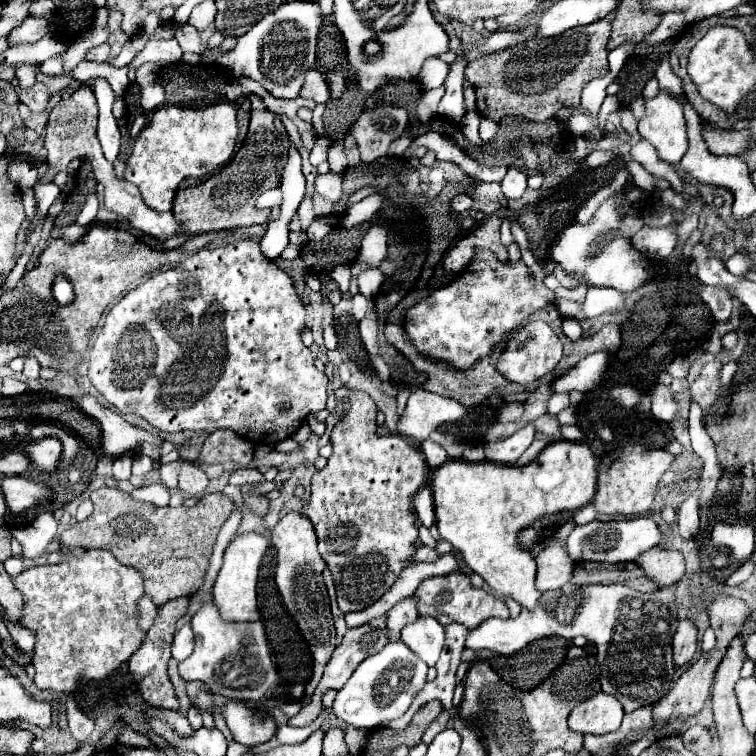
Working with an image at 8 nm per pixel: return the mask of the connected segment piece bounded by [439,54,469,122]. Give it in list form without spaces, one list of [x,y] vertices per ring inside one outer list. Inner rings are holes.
[[[459,54],[451,64],[449,64],[449,74],[445,78],[445,96],[439,104],[439,114],[449,116],[455,122],[461,122],[463,114],[465,114],[465,106],[463,106],[463,70],[467,66],[467,58],[465,54]]]

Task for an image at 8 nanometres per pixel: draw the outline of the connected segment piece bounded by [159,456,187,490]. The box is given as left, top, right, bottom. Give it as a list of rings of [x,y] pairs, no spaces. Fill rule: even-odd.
[[[179,456],[179,460],[175,462],[169,462],[169,464],[163,464],[159,470],[161,470],[161,482],[171,490],[171,488],[177,488],[177,474],[179,474],[179,466],[181,462],[187,462],[187,458]]]

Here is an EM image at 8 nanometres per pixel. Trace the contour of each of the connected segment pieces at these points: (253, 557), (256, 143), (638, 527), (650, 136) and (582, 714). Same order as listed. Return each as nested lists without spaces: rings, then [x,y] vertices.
[[[241,534],[237,536],[225,550],[223,566],[219,570],[219,576],[213,586],[213,604],[219,608],[223,622],[241,622],[241,620],[259,620],[259,608],[257,608],[257,576],[261,558],[267,550],[267,538],[261,534]]]
[[[251,94],[251,124],[249,124],[249,134],[239,152],[217,172],[217,176],[211,176],[209,180],[193,186],[179,190],[173,198],[173,216],[181,224],[183,232],[179,230],[167,240],[161,240],[161,246],[165,250],[179,248],[187,238],[201,234],[201,232],[211,232],[211,230],[223,230],[223,228],[237,228],[237,226],[253,226],[253,224],[263,224],[267,222],[269,210],[259,210],[255,208],[257,198],[269,190],[277,188],[281,174],[283,174],[283,164],[287,162],[287,148],[289,148],[289,136],[279,120],[277,114],[267,110],[265,102]]]
[[[633,518],[623,522],[589,522],[585,526],[577,526],[567,538],[567,550],[575,562],[593,560],[593,562],[631,562],[639,554],[651,550],[663,540],[659,526],[651,518]]]
[[[659,92],[657,98],[647,100],[645,102],[645,118],[639,122],[639,134],[641,138],[645,138],[647,142],[653,144],[653,148],[657,150],[657,156],[663,162],[669,164],[679,164],[683,154],[687,152],[687,122],[683,118],[683,102],[667,92]]]
[[[605,692],[575,706],[569,714],[569,726],[581,734],[609,734],[621,726],[623,706],[621,702]]]

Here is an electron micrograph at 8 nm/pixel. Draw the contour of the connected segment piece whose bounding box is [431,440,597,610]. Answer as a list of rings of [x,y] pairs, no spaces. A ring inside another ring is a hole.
[[[559,440],[547,444],[531,464],[521,468],[495,462],[473,464],[465,460],[449,460],[435,470],[431,488],[435,496],[435,514],[441,538],[451,542],[463,554],[465,564],[475,574],[479,574],[495,592],[513,596],[523,608],[533,610],[541,596],[541,592],[535,588],[535,558],[529,554],[529,550],[523,550],[519,546],[517,536],[541,516],[587,506],[593,500],[597,488],[597,460],[585,444]]]

